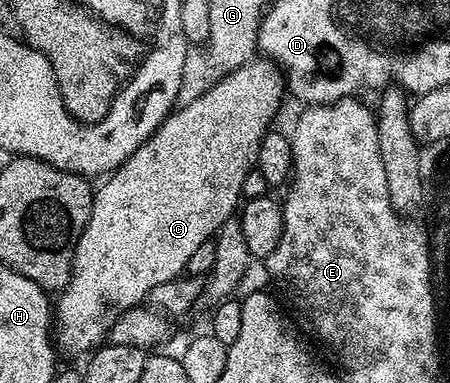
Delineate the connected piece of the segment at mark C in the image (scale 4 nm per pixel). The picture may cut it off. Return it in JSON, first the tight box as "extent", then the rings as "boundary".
{"extent":[54,60,286,351],"boundary":[[[253,60],[244,66],[239,66],[234,72],[227,74],[221,82],[214,84],[214,88],[210,88],[210,92],[206,92],[198,100],[194,100],[194,104],[186,104],[169,114],[164,119],[164,123],[124,163],[101,181],[104,183],[98,186],[92,199],[90,220],[81,232],[80,239],[76,242],[76,251],[72,254],[72,279],[66,283],[63,290],[59,291],[57,298],[60,299],[55,299],[54,302],[54,342],[61,351],[63,351],[62,349],[89,349],[88,351],[91,351],[93,348],[99,347],[121,314],[139,307],[151,289],[157,287],[158,284],[181,277],[187,271],[188,261],[190,256],[194,256],[195,250],[200,245],[215,239],[220,226],[226,223],[228,217],[235,215],[241,205],[240,188],[243,180],[256,165],[256,153],[260,147],[262,136],[267,134],[273,125],[272,117],[279,112],[280,97],[285,97],[285,94],[286,83],[283,73],[273,63],[267,60]]]}

